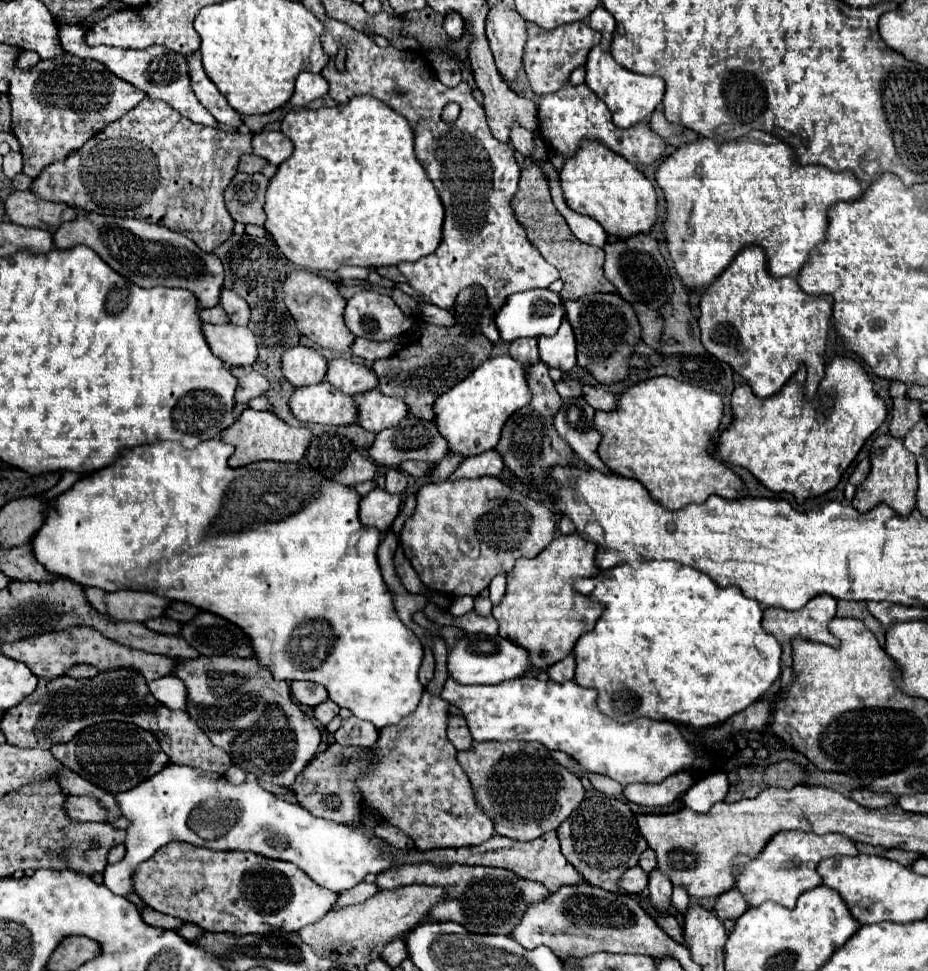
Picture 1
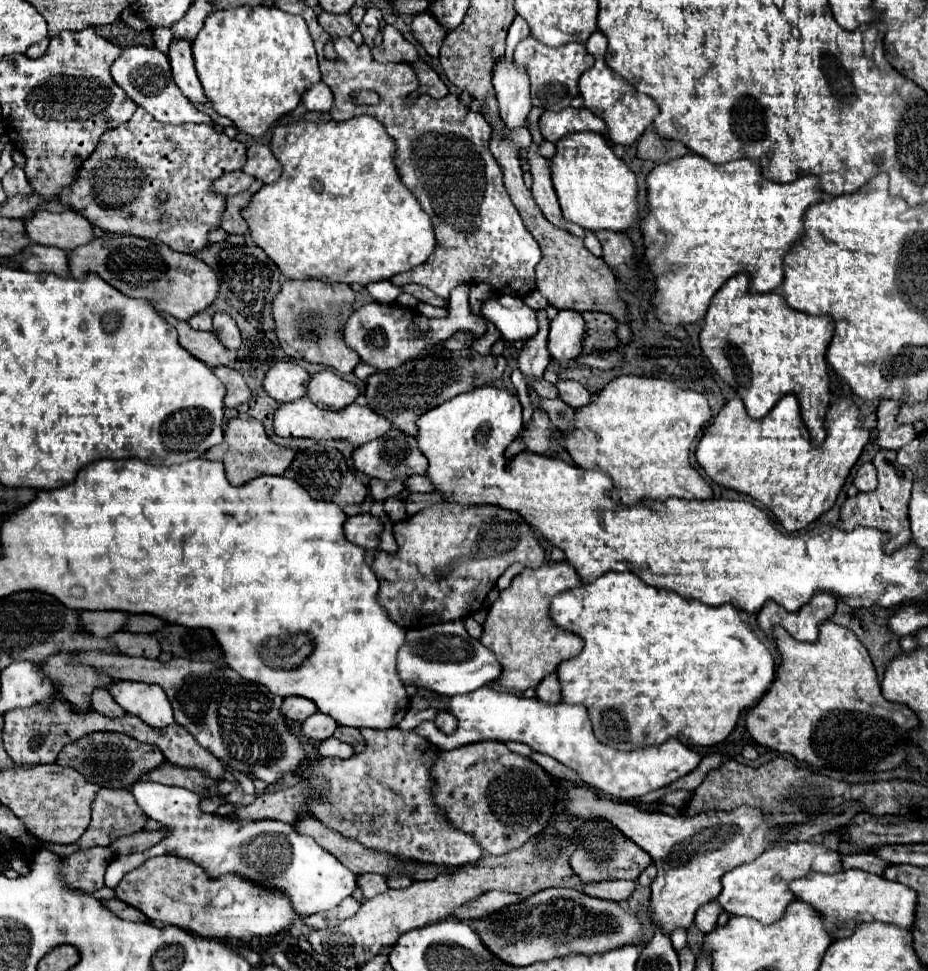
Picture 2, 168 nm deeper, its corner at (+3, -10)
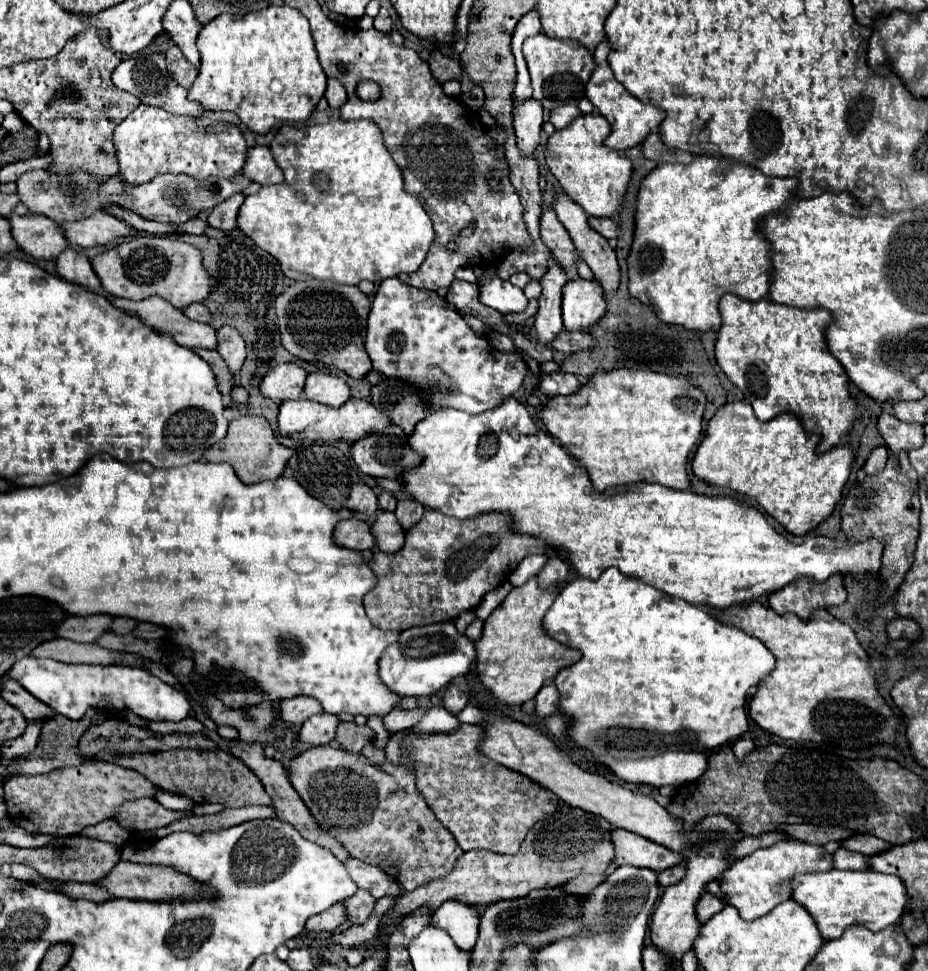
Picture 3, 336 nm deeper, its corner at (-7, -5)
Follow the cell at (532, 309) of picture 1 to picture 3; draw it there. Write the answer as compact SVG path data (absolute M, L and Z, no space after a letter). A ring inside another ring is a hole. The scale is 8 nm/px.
M494 269L486 271L486 279L480 287L480 301L500 313L524 313L528 297L520 287L502 281L494 275Z

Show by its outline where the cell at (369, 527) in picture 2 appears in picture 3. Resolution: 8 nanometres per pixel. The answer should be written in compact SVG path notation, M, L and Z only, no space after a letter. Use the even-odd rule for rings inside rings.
M346 519L340 521L334 529L334 541L348 549L372 549L376 545L376 537L366 521L360 519Z

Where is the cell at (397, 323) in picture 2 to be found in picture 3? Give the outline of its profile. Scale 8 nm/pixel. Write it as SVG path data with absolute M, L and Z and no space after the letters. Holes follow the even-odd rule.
M398 277L384 279L372 301L366 329L366 351L372 359L372 365L386 377L398 377L416 383L420 387L420 395L426 397L426 403L432 409L454 407L466 413L482 413L494 409L506 397L514 395L514 391L522 385L528 367L518 353L496 353L488 339L474 335L466 321L444 305L446 301L434 291L410 287L398 281Z

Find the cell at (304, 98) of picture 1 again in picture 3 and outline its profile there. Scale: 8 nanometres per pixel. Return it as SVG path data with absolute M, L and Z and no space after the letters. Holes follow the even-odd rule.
M328 79L328 87L326 87L326 93L324 93L326 101L330 107L342 107L344 101L346 101L346 91L344 87L336 81L336 79Z

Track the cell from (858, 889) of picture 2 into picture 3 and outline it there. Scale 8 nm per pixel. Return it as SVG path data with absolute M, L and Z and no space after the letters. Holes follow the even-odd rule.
M826 871L804 873L792 877L792 899L798 901L816 921L824 939L838 939L850 925L866 925L872 931L880 931L894 925L904 915L906 887L896 875L866 871Z

